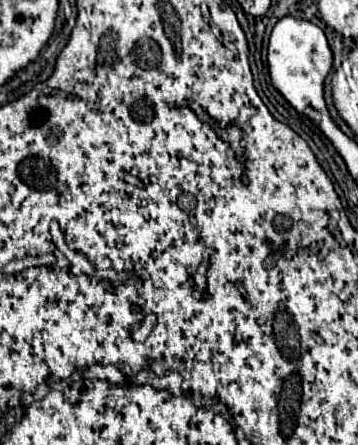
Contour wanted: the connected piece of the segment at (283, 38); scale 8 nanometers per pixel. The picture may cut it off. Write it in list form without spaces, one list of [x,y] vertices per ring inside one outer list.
[[[284,17],[280,19],[270,35],[268,45],[268,71],[274,87],[284,95],[284,99],[298,111],[314,103],[324,103],[324,79],[332,67],[332,51],[328,47],[324,31],[304,19]]]

